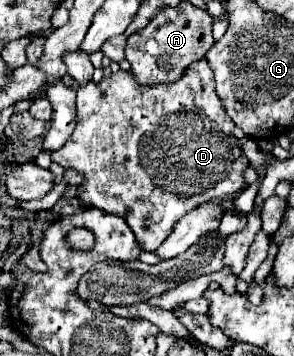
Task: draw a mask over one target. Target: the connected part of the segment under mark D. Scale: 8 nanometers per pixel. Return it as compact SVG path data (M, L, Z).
M205 59L195 61L189 65L189 69L181 75L179 81L169 83L169 85L155 85L155 87L143 87L139 83L133 81L131 71L117 71L111 73L109 77L103 77L101 83L93 83L89 81L85 87L77 89L77 105L79 105L79 113L77 113L77 125L75 131L71 133L71 137L67 139L67 143L55 151L51 155L53 163L59 163L63 169L77 169L79 173L83 173L87 177L87 181L81 185L81 193L79 197L85 201L85 205L109 205L111 213L117 213L121 217L125 217L125 221L131 221L131 231L135 235L135 239L139 239L139 247L143 247L143 251L155 251L165 237L169 235L169 231L175 227L175 223L181 219L181 215L189 213L191 209L199 207L201 203L209 203L209 201L221 201L227 197L235 197L239 195L239 191L243 189L243 167L249 163L243 155L243 151L237 147L237 139L231 135L231 129L235 127L235 123L231 123L229 115L225 113L225 107L221 103L221 99L215 93L215 81L213 81L213 73L209 69L209 63Z

